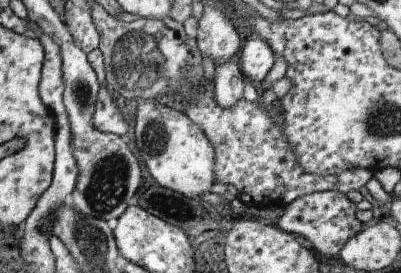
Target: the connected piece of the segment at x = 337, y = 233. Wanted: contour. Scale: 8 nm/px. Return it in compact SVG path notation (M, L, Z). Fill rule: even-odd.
M321 191L296 199L284 206L284 214L277 220L277 225L286 232L308 238L320 254L332 256L338 254L353 236L364 230L364 223L356 219L356 205L346 195L337 191Z

